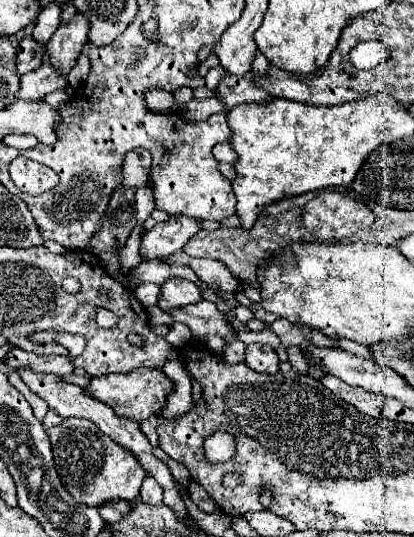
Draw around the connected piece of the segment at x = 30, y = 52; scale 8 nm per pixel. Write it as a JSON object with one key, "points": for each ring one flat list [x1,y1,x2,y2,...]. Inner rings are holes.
{"points":[[27,37,19,43,19,53,17,53,17,73,29,73,35,71,43,65,45,61,45,47,39,45,35,39]]}

